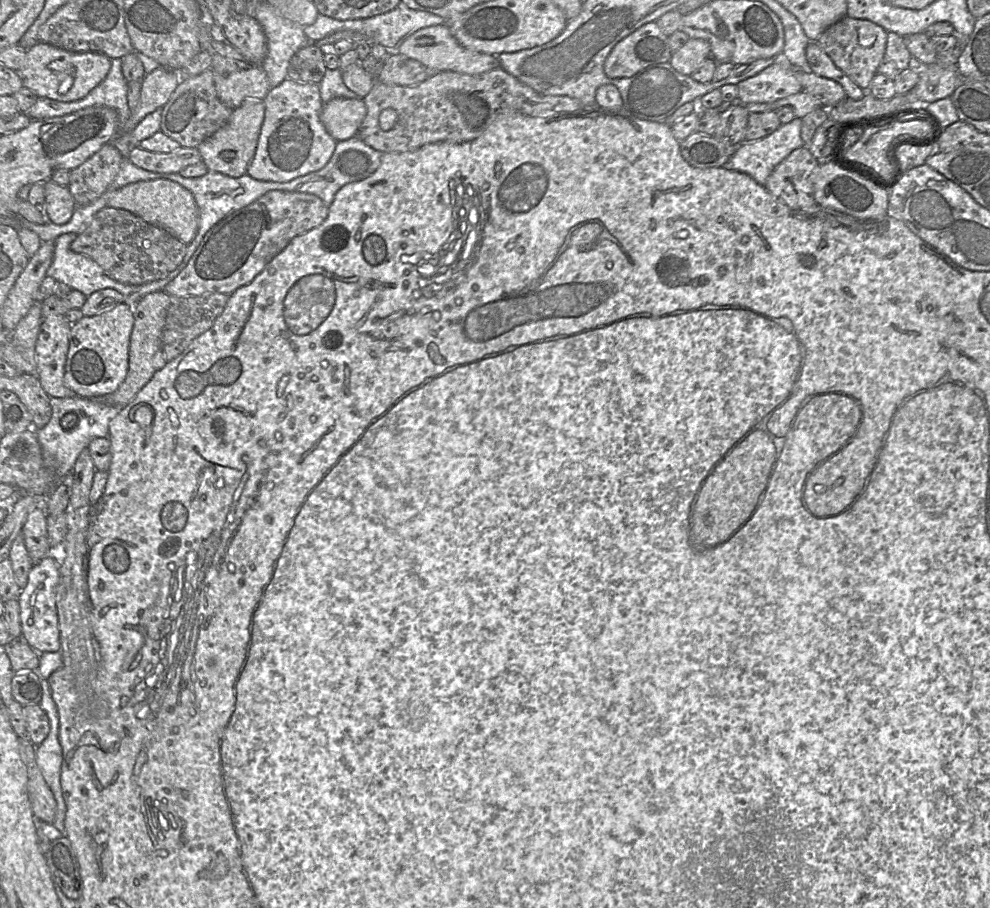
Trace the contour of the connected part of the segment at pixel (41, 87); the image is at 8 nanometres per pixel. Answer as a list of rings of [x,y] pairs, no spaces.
[[[37,43],[27,50],[25,61],[16,72],[23,88],[30,89],[38,98],[72,102],[82,99],[97,87],[106,78],[111,66],[111,59],[101,53],[71,52],[47,43]]]

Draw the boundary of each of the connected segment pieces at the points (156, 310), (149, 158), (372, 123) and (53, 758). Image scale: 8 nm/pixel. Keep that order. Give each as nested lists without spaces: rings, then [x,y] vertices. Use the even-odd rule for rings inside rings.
[[[156,291],[143,296],[134,305],[134,326],[129,348],[129,369],[124,381],[112,393],[91,397],[106,405],[125,407],[137,393],[151,380],[153,375],[168,362],[162,349],[162,331],[166,321],[171,297],[164,291]]]
[[[139,145],[132,148],[127,159],[137,167],[158,173],[179,173],[202,160],[197,147],[181,146],[170,153],[156,153],[147,151]]]
[[[500,66],[475,75],[438,72],[414,86],[389,85],[375,80],[362,100],[366,105],[366,114],[356,136],[382,153],[411,151],[436,142],[472,141],[503,115],[519,113],[552,117],[583,109],[581,102],[575,98],[536,92]],[[386,108],[393,108],[397,113],[397,121],[389,130],[383,130],[379,125],[379,115]]]
[[[42,679],[42,699],[39,706],[49,718],[50,731],[45,740],[35,747],[35,759],[57,802],[57,814],[52,824],[65,833],[66,804],[61,788],[62,746],[59,741],[59,716],[48,679]]]

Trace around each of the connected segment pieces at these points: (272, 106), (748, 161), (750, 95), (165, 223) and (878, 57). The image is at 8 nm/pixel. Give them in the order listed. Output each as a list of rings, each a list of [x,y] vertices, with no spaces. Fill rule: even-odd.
[[[288,77],[264,98],[265,115],[255,154],[246,174],[261,181],[289,182],[323,168],[330,160],[336,140],[320,120],[323,102],[320,85]]]
[[[795,117],[758,141],[741,143],[722,167],[745,173],[764,186],[775,167],[792,151],[804,146],[801,127],[802,120]]]
[[[784,59],[739,82],[737,87],[737,99],[742,104],[771,103],[802,91],[792,65]]]
[[[158,179],[139,181],[109,191],[108,207],[127,210],[145,222],[166,230],[186,245],[195,238],[199,225],[198,207],[193,194],[180,184],[167,179]]]
[[[845,16],[827,28],[816,43],[843,73],[861,89],[867,90],[885,57],[887,34],[885,29],[874,22]]]

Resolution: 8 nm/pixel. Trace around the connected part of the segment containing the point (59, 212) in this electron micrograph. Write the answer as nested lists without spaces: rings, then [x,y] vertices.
[[[51,178],[43,183],[45,196],[45,216],[56,225],[66,224],[77,207],[67,186],[60,186]]]

